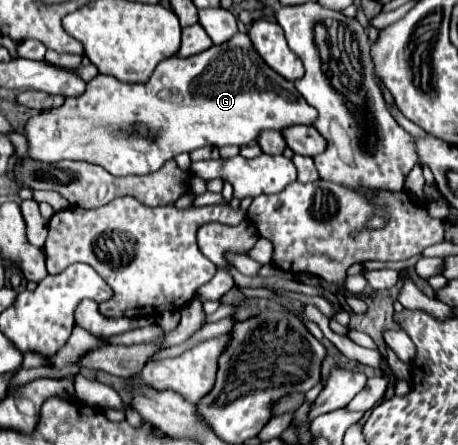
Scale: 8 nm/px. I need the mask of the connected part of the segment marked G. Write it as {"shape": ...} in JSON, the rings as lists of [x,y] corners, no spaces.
{"shape":[[[236,33],[230,41],[212,45],[198,55],[186,59],[168,57],[166,61],[160,61],[158,69],[154,69],[146,83],[122,83],[110,75],[96,75],[88,81],[86,93],[80,97],[68,97],[62,107],[32,117],[26,125],[26,137],[32,159],[40,159],[44,163],[62,159],[84,161],[102,165],[114,177],[126,177],[154,173],[168,159],[174,159],[180,153],[190,153],[206,145],[242,147],[254,141],[264,129],[280,131],[300,123],[312,125],[316,117],[316,109],[298,95],[294,83],[280,77],[262,61],[248,35]]]}

